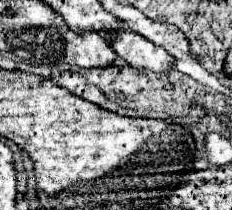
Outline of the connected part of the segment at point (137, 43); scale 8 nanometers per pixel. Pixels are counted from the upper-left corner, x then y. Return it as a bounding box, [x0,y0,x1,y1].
[110,30,176,72]

